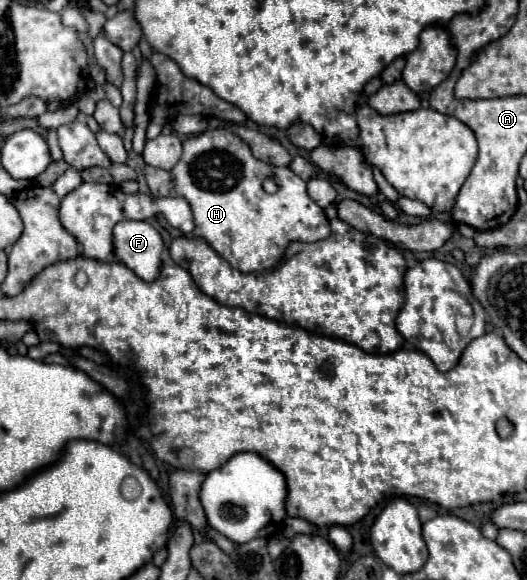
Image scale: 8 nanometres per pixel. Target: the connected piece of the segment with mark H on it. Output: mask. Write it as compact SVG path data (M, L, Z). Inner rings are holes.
M229 128L205 130L187 138L183 156L171 172L145 166L153 198L185 198L195 220L195 230L189 236L203 238L239 272L269 270L279 262L289 242L317 242L331 234L323 208L307 194L305 180L295 180L295 176L291 168L265 166ZM267 178L277 182L279 190L275 194L267 194L261 188Z

